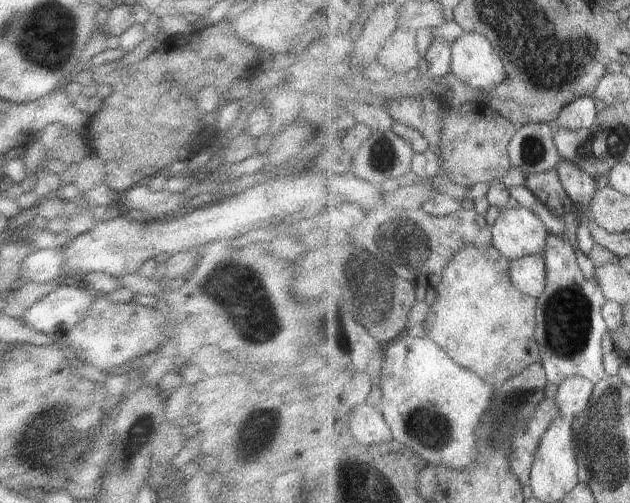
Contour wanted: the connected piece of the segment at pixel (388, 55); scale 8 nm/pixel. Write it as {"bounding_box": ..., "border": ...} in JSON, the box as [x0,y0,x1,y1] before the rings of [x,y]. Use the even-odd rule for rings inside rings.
{"bounding_box":[379,27,421,75],"border":[[[399,27],[385,42],[379,62],[391,70],[414,75],[421,62],[421,52],[417,50],[417,32]]]}

